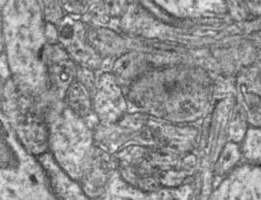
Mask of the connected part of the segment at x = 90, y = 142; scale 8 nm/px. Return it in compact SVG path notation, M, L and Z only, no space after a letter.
M59 100L47 109L46 124L49 132L49 152L63 171L79 182L88 173L92 163L95 146L92 125L77 115L65 100Z

